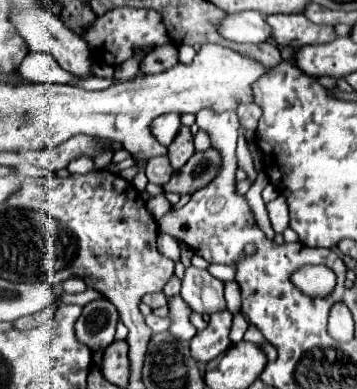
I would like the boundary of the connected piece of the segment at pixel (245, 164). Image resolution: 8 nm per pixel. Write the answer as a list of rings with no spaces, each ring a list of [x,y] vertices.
[[[239,132],[239,142],[237,142],[237,162],[239,162],[239,168],[247,172],[247,180],[253,184],[255,178],[257,178],[257,172],[255,172],[255,168],[253,168],[251,154],[249,154],[249,150],[247,150],[247,146],[245,146],[245,138],[243,138],[241,132]]]

